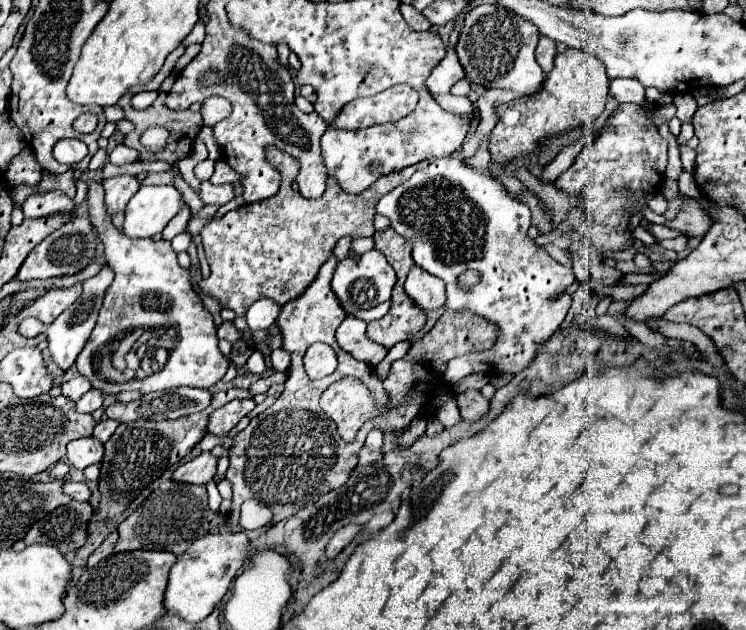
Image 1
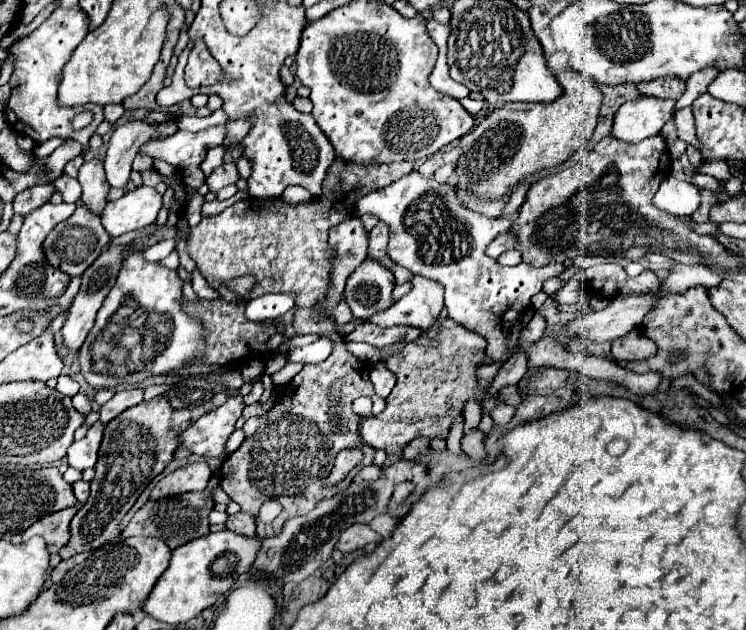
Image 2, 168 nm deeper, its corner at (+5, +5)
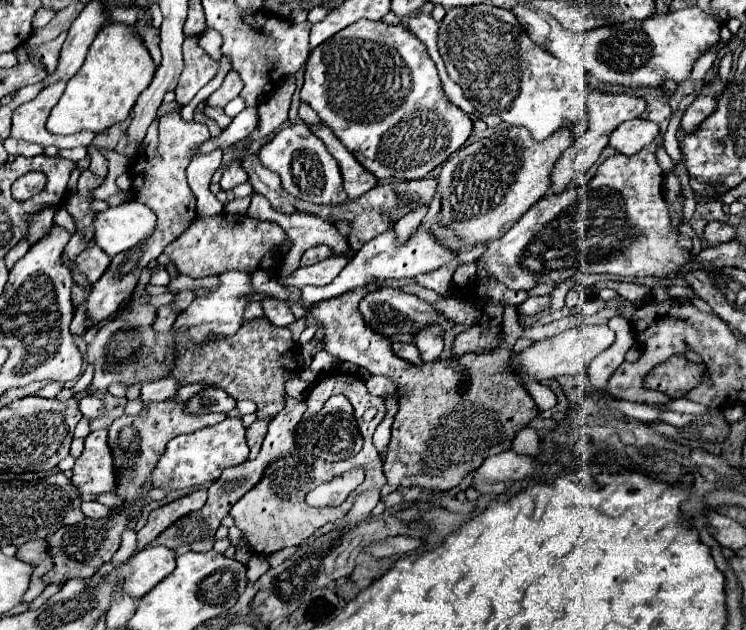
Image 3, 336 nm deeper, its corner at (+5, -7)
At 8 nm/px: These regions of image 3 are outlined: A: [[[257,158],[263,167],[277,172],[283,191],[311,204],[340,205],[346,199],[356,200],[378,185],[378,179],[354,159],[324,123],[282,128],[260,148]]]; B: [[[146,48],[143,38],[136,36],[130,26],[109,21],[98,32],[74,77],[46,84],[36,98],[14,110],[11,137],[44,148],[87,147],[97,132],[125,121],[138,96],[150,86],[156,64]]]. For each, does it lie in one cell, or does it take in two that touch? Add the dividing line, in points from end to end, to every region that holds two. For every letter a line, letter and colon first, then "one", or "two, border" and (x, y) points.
A: two, border (306, 125), (325, 145), (337, 162), (342, 180), (342, 191), (348, 198)
B: two, border (67, 80), (61, 96), (49, 111), (45, 127), (58, 134), (86, 129), (95, 134)

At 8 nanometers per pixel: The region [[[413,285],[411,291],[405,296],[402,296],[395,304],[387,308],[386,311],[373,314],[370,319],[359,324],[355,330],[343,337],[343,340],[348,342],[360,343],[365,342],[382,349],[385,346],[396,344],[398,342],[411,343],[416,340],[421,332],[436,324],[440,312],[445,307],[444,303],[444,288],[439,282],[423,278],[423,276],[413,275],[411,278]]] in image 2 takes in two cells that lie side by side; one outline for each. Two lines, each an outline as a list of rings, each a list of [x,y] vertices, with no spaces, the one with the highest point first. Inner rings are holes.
[[[413,275],[411,291],[386,311],[373,314],[369,322],[380,327],[412,326],[421,332],[436,324],[445,307],[444,288],[439,282]]]
[[[369,320],[359,324],[355,330],[343,337],[343,340],[348,342],[360,343],[365,342],[382,349],[385,346],[396,344],[398,342],[414,342],[421,334],[421,330],[412,326],[394,326],[380,327]]]

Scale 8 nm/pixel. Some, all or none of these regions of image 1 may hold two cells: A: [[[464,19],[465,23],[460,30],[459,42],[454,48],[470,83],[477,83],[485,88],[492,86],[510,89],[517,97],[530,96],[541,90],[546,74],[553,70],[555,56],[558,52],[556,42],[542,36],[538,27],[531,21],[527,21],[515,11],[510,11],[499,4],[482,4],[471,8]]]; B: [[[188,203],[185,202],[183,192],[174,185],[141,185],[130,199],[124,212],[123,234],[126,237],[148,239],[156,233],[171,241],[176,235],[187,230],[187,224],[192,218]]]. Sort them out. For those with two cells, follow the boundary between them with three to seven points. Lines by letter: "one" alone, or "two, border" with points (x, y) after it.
A: two, border (542, 36), (538, 39), (534, 56), (538, 66), (546, 73)
B: two, border (187, 205), (164, 227), (161, 233)

